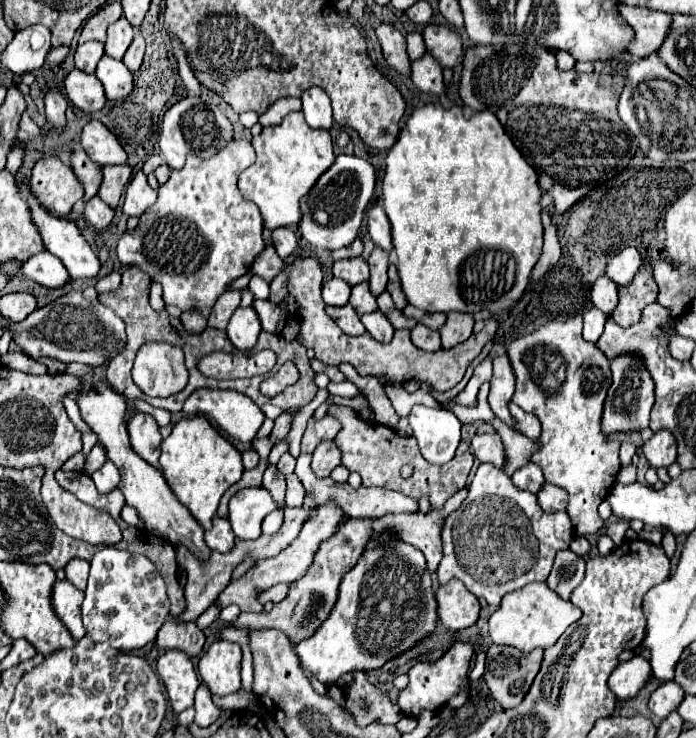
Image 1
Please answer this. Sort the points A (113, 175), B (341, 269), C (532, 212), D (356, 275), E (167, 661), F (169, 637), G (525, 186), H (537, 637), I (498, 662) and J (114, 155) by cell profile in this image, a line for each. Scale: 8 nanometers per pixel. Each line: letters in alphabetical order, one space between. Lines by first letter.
A
B D
C G
E
F
H
I
J

